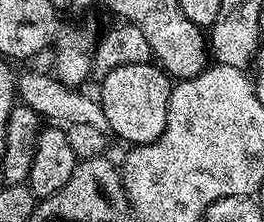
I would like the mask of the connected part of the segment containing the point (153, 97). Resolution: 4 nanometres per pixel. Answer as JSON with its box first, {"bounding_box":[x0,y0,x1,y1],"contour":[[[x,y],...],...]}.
{"bounding_box":[100,62,171,145],"contour":[[[153,62],[120,65],[120,69],[112,69],[112,73],[100,80],[100,102],[113,134],[119,135],[126,145],[156,141],[156,137],[164,133],[164,125],[168,121],[171,86],[171,76]]]}

